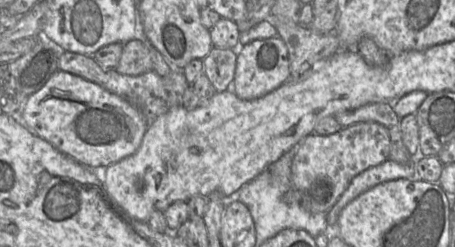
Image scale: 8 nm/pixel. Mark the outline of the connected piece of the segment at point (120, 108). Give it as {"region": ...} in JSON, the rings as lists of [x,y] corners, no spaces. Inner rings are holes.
{"region":[[[56,71],[21,108],[25,128],[87,168],[107,167],[135,153],[149,121],[129,101],[100,85],[65,71]]]}

